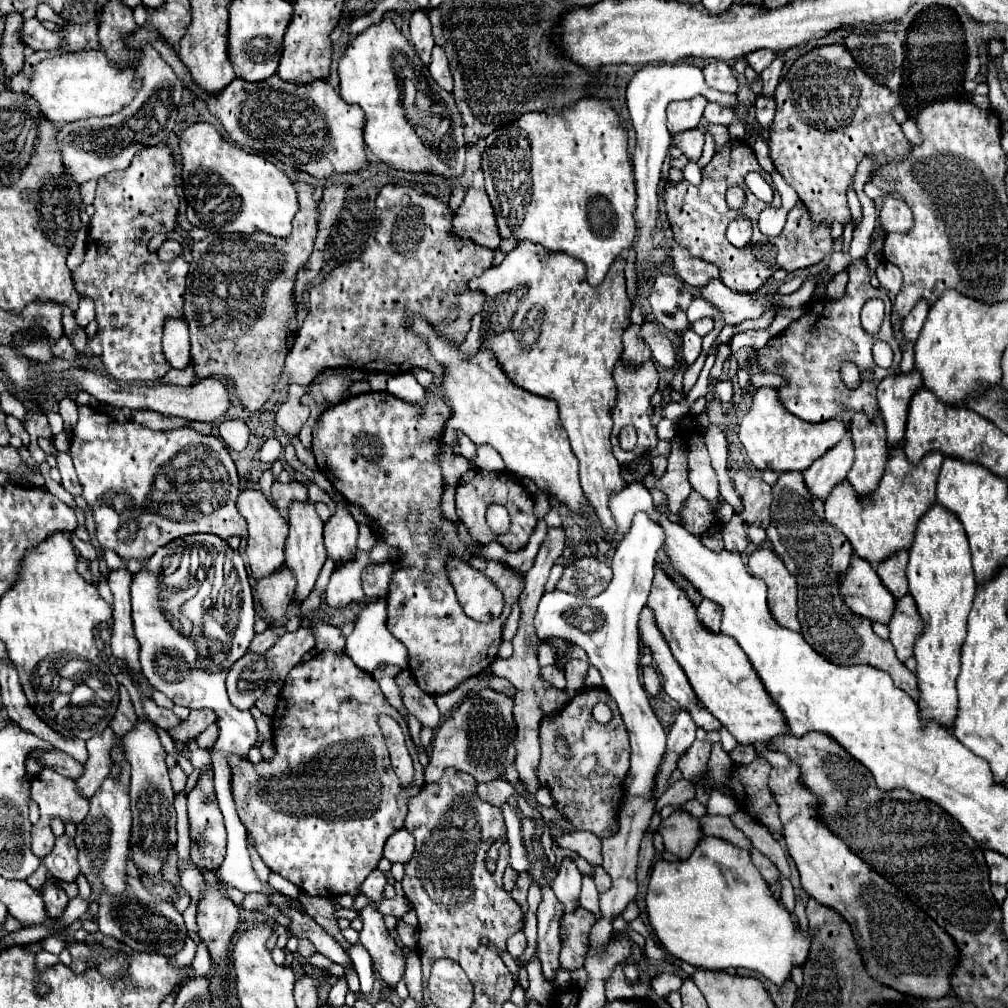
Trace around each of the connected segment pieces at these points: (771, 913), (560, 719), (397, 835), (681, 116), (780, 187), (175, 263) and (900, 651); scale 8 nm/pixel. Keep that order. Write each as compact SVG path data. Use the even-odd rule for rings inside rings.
M704 836L694 854L684 862L658 860L646 892L646 912L658 944L666 948L670 956L704 970L724 970L730 966L748 968L780 986L790 978L794 964L802 964L806 950L810 950L810 934L796 928L784 904L770 894L768 884L750 860L750 852L720 838Z
M584 688L584 692L578 692L556 716L546 716L540 724L540 748L542 758L538 764L538 784L546 788L554 800L554 808L560 812L564 820L572 824L574 830L592 830L600 838L608 838L618 832L620 828L619 807L624 798L624 778L630 770L630 744L628 744L628 732L622 722L622 716L616 708L616 702L610 698L610 694L602 688ZM604 702L612 708L612 722L598 724L592 716L592 708ZM564 738L568 744L568 754L562 756L556 750L556 740Z
M404 828L394 832L384 846L384 858L390 860L392 864L394 862L406 864L412 858L412 854L414 854L414 840L410 838L410 832Z
M692 98L682 102L672 102L668 106L668 130L670 134L680 134L684 130L692 130L698 126L702 112L706 108L706 98Z
M774 172L772 174L772 180L774 180L774 186L776 186L776 190L780 192L780 196L782 196L782 208L784 210L790 210L790 208L794 208L796 204L798 204L798 194L796 194L796 190L792 188L792 186L788 186L786 184L786 180L778 174L778 172Z
M148 146L146 150L140 150L126 170L110 172L98 180L92 206L96 212L90 220L86 256L84 262L72 272L72 280L78 294L92 298L96 304L98 336L102 340L102 364L108 376L118 382L156 382L172 368L162 352L162 328L168 318L184 318L184 280L190 268L184 258L160 262L158 254L148 250L148 242L156 232L170 232L176 228L180 198L176 194L174 152L168 146Z
M906 594L896 602L894 618L890 620L888 628L890 628L890 642L896 648L896 656L898 660L904 662L906 658L912 656L914 642L922 632L922 618L910 594Z

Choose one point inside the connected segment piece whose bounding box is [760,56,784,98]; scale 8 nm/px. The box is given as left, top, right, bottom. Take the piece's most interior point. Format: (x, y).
(770, 76)

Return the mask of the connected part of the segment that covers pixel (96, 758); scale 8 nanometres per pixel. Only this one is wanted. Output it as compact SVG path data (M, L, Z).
M110 728L104 730L100 736L90 738L86 742L90 758L84 766L84 774L76 780L76 786L78 786L78 792L88 800L96 794L96 790L102 786L104 778L110 774L112 742L114 742L114 732Z

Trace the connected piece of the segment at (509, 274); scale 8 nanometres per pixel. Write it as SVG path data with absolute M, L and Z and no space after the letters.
M520 242L500 266L486 270L482 276L470 282L472 292L482 292L486 296L482 308L482 336L480 348L486 348L494 354L500 368L518 388L550 398L558 404L562 428L568 432L572 450L580 460L580 482L588 502L596 508L600 526L606 534L614 534L614 518L608 510L608 498L612 492L618 492L626 486L620 478L620 464L612 454L610 432L612 432L612 410L616 406L616 384L612 378L614 366L622 354L622 334L630 324L632 302L626 294L624 280L624 260L618 258L604 282L596 288L590 288L586 282L584 264L568 254L554 254L542 250L542 246L532 242Z

